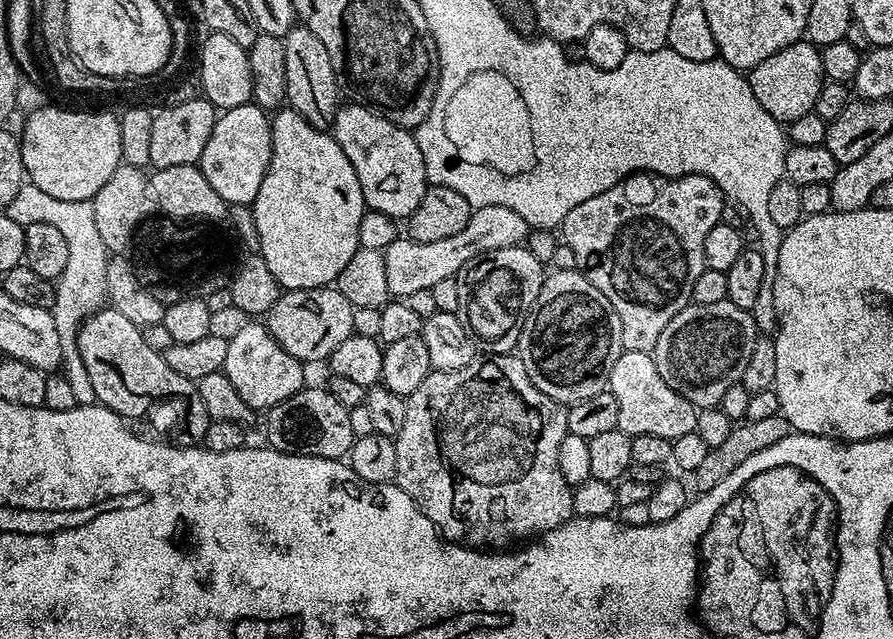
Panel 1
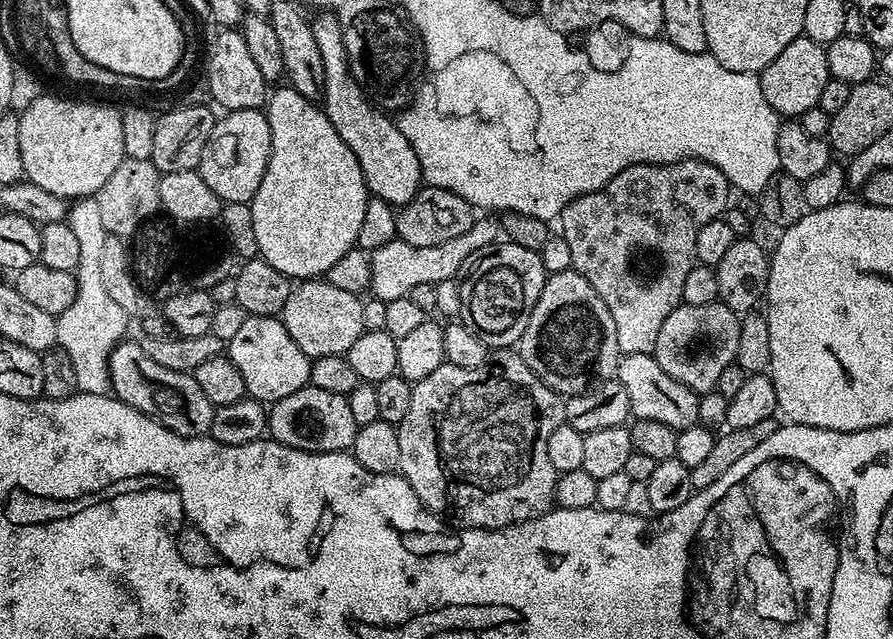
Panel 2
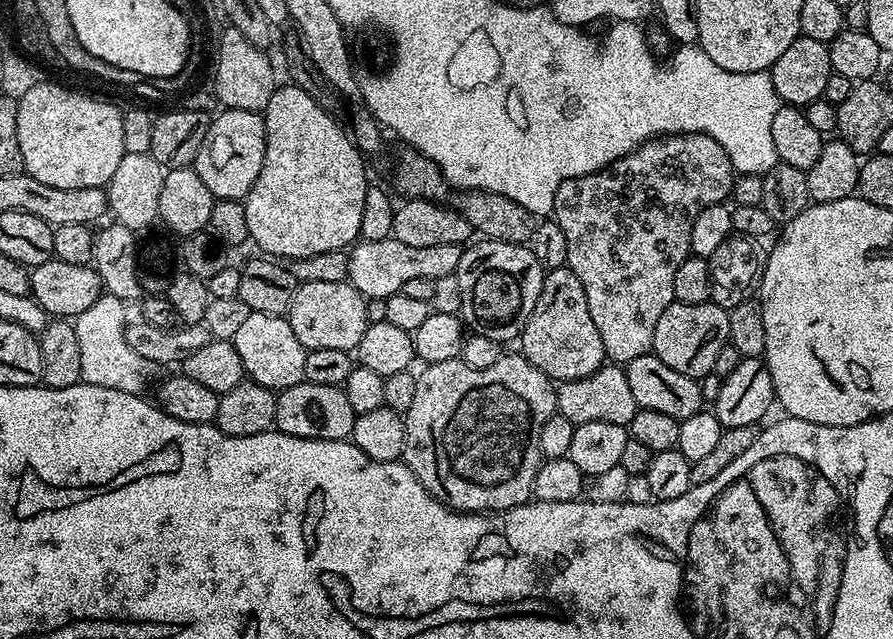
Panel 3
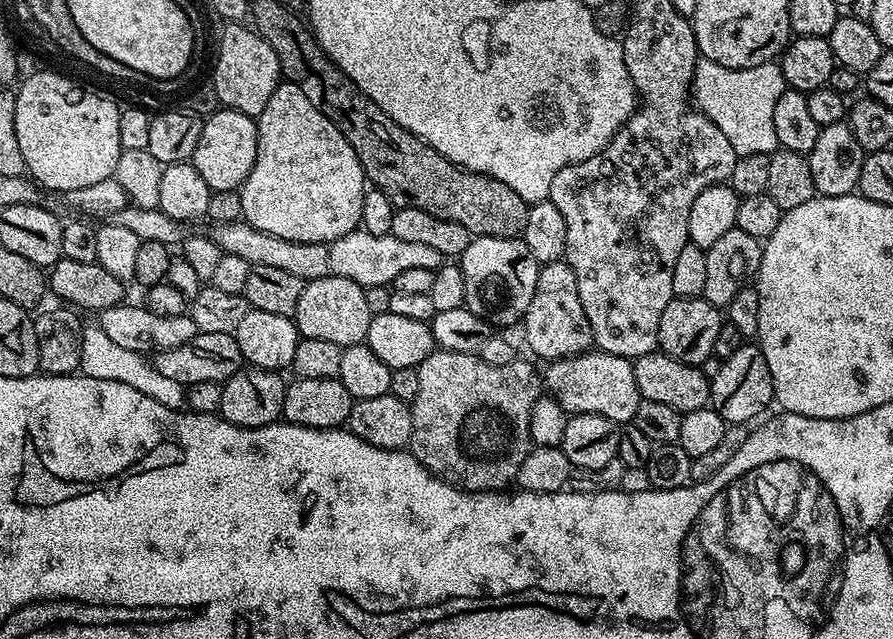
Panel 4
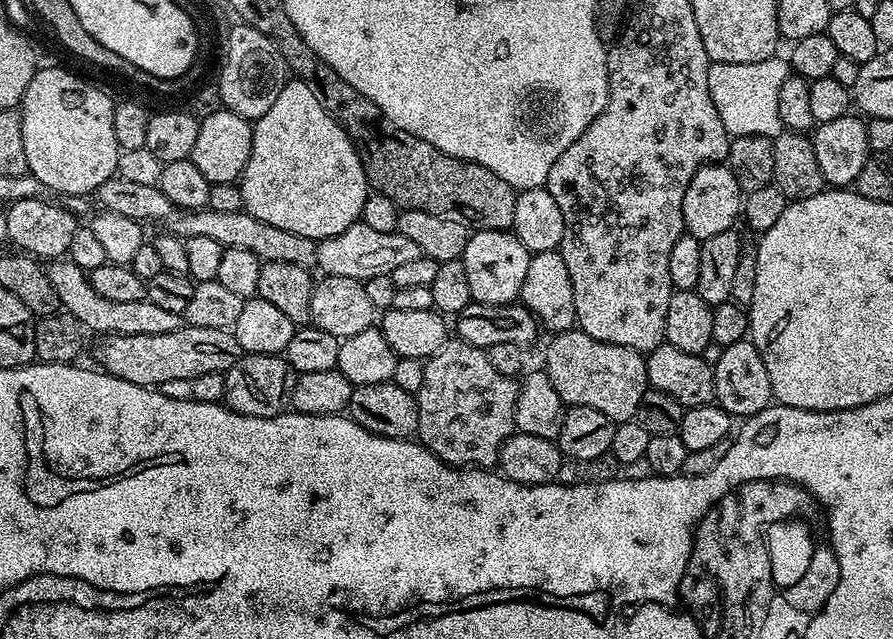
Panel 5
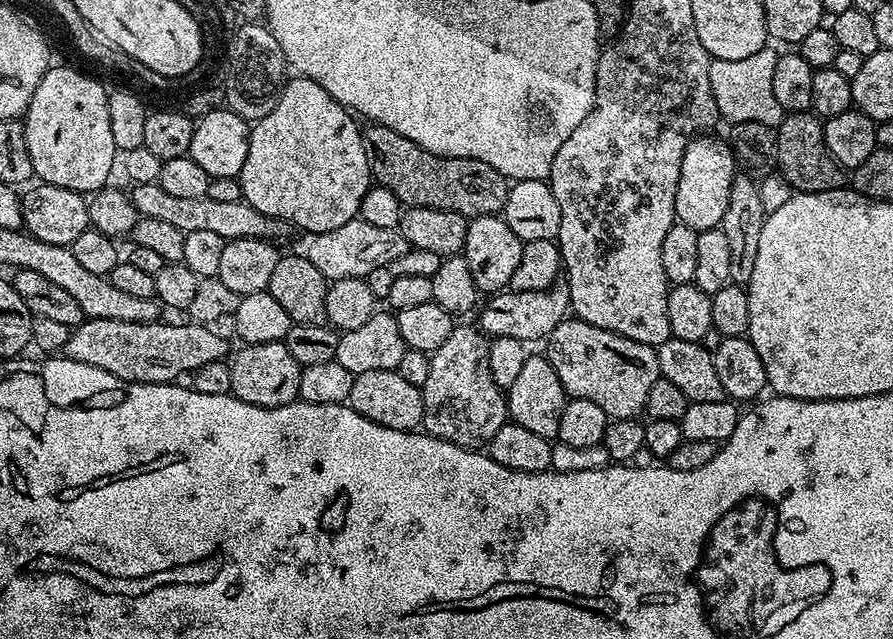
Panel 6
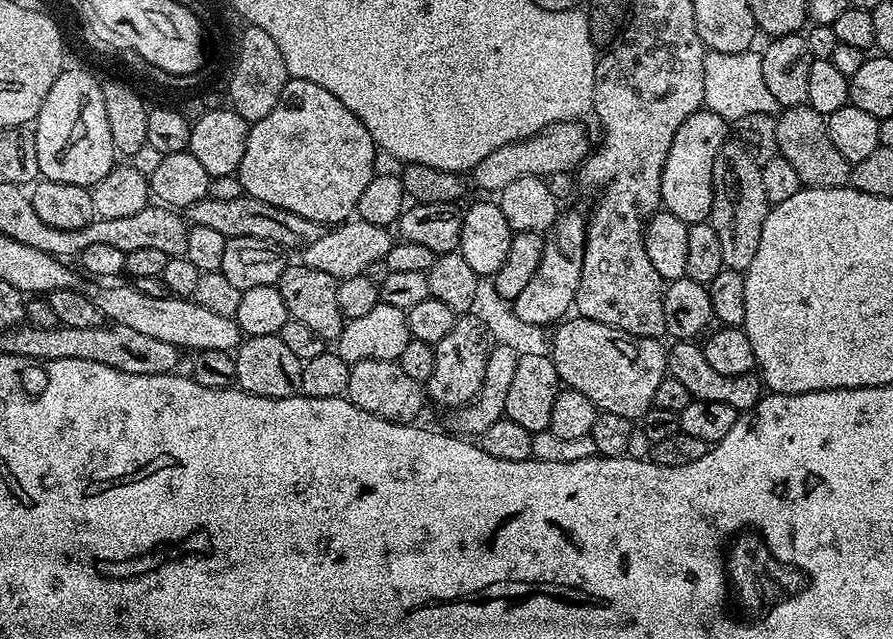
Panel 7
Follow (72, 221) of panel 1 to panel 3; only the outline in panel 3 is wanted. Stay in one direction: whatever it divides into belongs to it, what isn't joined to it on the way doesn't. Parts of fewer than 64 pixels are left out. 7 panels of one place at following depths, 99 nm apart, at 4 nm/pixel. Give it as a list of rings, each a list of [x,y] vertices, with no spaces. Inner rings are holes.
[[[105,294],[90,306],[90,310],[82,310],[82,314],[75,317],[78,347],[82,353],[80,379],[86,384],[140,394],[145,391],[143,388],[147,386],[148,379],[158,372],[158,366],[130,350],[130,342],[126,342],[124,337],[124,308],[121,300]]]

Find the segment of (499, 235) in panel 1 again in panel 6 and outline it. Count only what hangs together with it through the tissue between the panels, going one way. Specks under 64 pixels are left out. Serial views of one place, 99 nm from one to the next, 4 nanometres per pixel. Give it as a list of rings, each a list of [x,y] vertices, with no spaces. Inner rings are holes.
[[[359,218],[346,222],[346,226],[338,226],[338,230],[315,233],[309,240],[312,241],[306,249],[308,260],[314,262],[330,282],[355,276],[367,278],[370,270],[388,267],[394,258],[402,258],[410,247],[399,228],[370,226],[370,222]]]

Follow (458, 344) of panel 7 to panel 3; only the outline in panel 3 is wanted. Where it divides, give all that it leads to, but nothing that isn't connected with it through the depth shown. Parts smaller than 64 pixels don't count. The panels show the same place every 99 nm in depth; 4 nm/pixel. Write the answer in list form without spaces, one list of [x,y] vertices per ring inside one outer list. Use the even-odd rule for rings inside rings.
[[[502,354],[494,366],[486,366],[486,370],[474,370],[474,366],[466,366],[466,362],[459,358],[429,364],[417,375],[414,386],[414,399],[410,410],[403,413],[404,429],[406,430],[406,446],[404,447],[403,463],[418,478],[418,482],[438,502],[442,502],[447,508],[453,508],[455,512],[475,512],[477,514],[495,514],[505,512],[519,504],[527,504],[533,499],[532,487],[534,486],[534,474],[538,474],[542,463],[540,454],[540,435],[542,426],[551,416],[557,415],[556,411],[556,388],[554,381],[545,372],[538,370],[528,361],[523,354],[508,356]]]

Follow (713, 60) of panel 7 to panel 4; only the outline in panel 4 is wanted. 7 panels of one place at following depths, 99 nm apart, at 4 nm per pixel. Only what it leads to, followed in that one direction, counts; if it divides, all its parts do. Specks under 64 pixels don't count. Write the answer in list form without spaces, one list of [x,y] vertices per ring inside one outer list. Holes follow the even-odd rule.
[[[700,58],[696,62],[696,77],[692,79],[691,99],[695,107],[712,119],[714,126],[730,138],[730,146],[734,146],[737,157],[768,156],[778,147],[774,134],[774,105],[782,98],[785,87],[779,63],[727,68]]]

